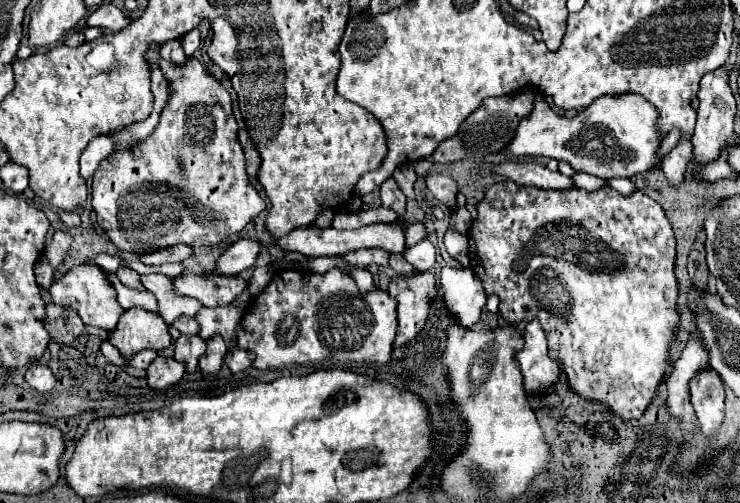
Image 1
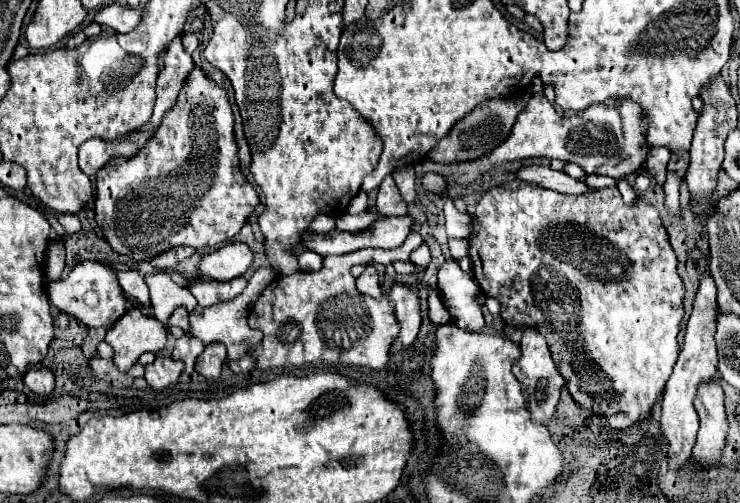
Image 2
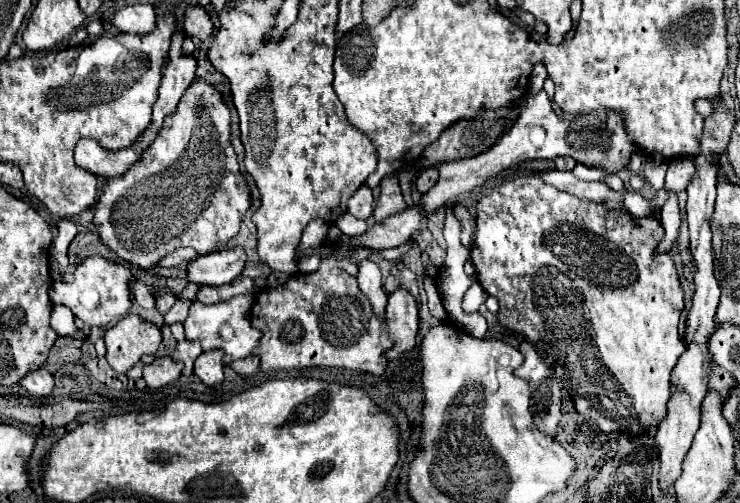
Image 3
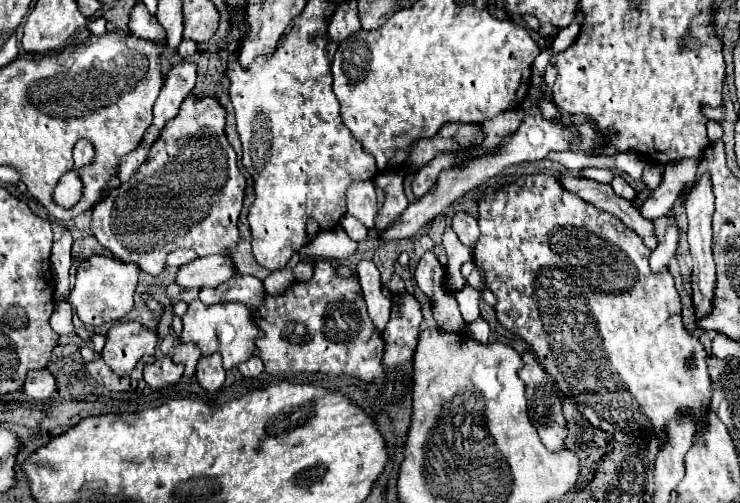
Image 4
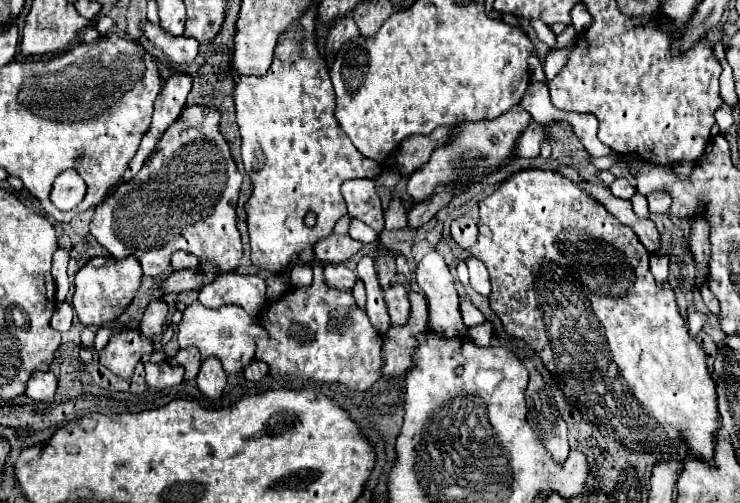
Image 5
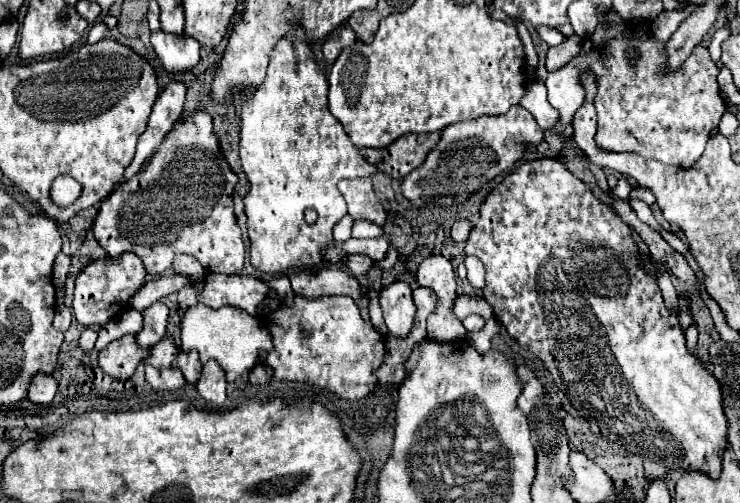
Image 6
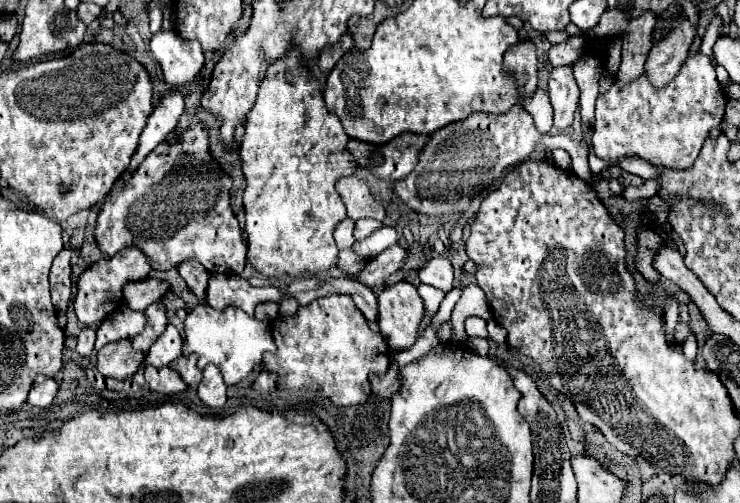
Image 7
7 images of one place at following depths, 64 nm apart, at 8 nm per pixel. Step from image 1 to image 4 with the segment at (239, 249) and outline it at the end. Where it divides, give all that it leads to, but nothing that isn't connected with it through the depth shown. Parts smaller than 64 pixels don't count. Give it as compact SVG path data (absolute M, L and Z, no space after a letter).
M204 256L186 266L182 266L176 274L176 284L184 290L188 288L204 288L204 286L218 286L224 280L232 278L236 272L232 258L228 256Z

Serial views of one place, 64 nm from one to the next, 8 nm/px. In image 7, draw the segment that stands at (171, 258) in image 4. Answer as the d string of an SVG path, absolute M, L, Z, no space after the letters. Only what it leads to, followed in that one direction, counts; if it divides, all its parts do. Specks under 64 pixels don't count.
M182 262L178 266L178 272L186 280L190 292L204 304L206 302L206 288L208 288L208 272L198 262Z

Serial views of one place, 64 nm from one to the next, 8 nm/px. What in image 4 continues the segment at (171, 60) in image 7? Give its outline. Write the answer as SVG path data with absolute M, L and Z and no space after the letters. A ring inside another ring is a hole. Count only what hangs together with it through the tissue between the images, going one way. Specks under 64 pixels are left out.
M136 4L130 12L130 32L138 38L146 38L152 42L166 44L166 30L158 24L154 16L148 14L144 4ZM184 38L184 40L180 42L180 46L178 46L178 50L176 50L176 52L178 52L178 56L180 56L180 58L188 60L188 58L192 58L192 56L196 54L196 50L198 50L198 48L196 48L196 42L194 42L194 40L186 40L186 38Z

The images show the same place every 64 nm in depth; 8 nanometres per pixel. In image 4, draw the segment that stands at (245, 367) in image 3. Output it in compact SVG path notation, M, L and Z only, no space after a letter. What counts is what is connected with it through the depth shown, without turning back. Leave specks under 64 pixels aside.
M252 356L248 362L240 364L238 370L240 370L242 376L246 376L246 378L258 378L258 376L264 372L264 364L262 364L262 360L260 360L258 356Z

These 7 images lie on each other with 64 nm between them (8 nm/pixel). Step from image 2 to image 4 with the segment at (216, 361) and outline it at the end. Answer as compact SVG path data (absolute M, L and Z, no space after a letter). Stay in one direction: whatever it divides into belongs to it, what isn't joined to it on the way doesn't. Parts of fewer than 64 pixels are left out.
M220 354L202 356L196 368L196 378L206 392L216 394L222 388L224 378L226 378L226 372L222 368L222 356Z

